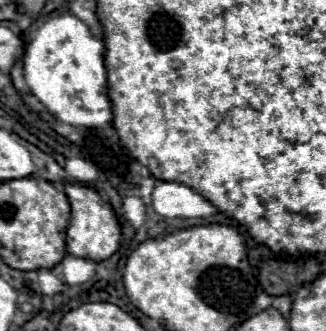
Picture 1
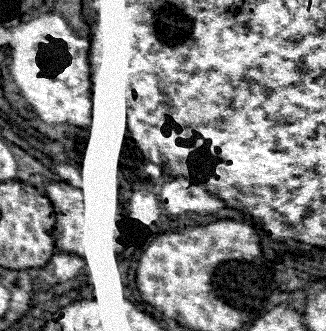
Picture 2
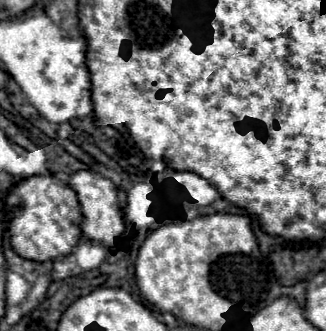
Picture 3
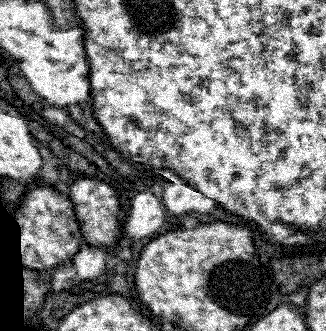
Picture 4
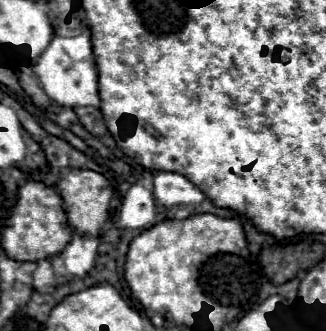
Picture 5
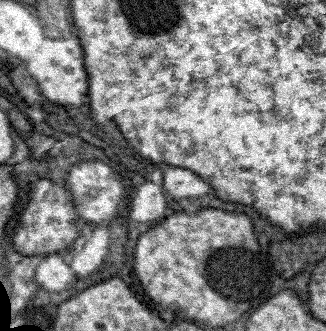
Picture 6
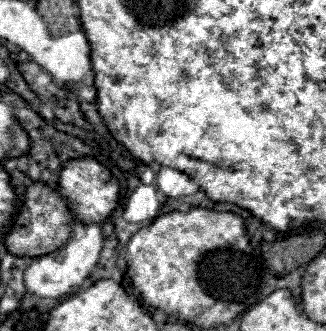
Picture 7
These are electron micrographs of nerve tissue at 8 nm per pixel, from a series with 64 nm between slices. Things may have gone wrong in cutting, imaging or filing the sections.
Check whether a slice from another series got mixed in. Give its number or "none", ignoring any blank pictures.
none

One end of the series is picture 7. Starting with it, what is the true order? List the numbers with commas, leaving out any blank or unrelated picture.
7, 6, 5, 4, 3, 2, 1

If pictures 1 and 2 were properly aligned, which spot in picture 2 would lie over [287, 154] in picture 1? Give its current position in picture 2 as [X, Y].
[306, 152]

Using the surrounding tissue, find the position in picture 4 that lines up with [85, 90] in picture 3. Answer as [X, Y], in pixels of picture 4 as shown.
[86, 79]

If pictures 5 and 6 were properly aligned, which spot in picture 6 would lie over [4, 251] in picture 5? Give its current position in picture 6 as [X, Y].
[13, 248]

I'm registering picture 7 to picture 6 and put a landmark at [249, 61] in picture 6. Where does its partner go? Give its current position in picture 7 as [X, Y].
[240, 64]

